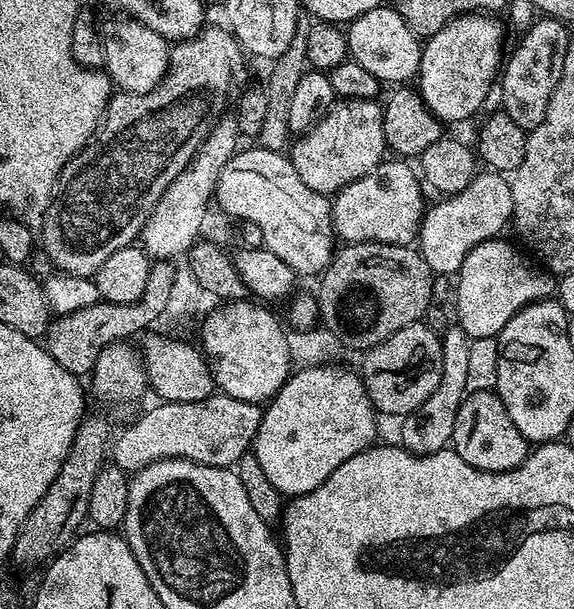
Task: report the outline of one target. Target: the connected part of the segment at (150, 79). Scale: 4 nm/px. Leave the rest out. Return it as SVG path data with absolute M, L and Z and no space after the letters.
M117 18L121 20L104 21L103 39L105 42L105 67L110 81L122 92L134 92L135 94L147 94L151 90L155 90L155 86L159 86L159 82L165 77L165 73L169 70L169 49L170 41L165 40L159 34L155 34L155 30L151 30L147 26L143 26L138 20L128 18Z

